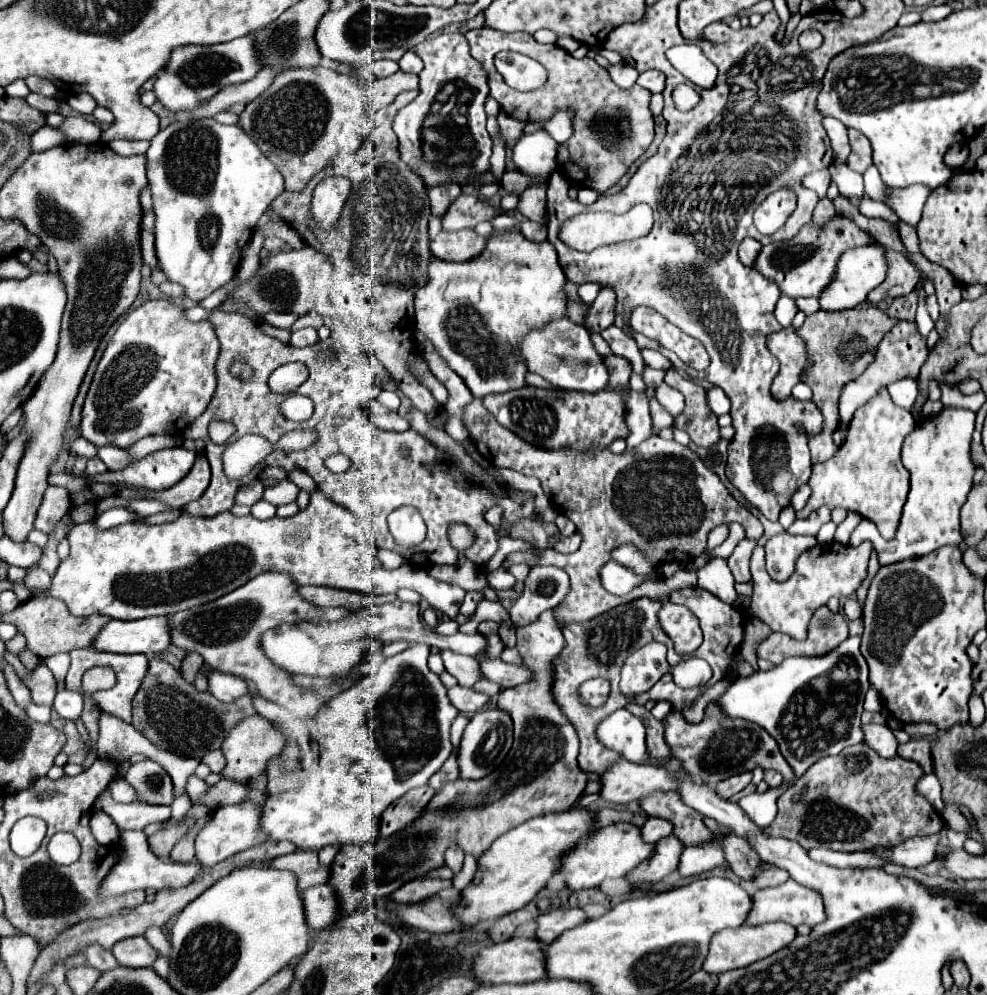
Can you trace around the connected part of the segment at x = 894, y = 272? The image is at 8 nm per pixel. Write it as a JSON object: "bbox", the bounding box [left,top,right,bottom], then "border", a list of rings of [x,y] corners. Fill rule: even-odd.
{"bbox":[869,247,915,303],"border":[[[885,247],[885,255],[889,261],[889,273],[881,285],[877,285],[869,293],[871,303],[881,303],[899,295],[907,295],[915,289],[915,269],[905,257],[893,249]]]}

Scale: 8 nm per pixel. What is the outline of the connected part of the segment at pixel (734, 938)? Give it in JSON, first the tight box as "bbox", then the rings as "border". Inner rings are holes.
{"bbox":[703,923,797,975],"border":[[[765,923],[765,925],[757,925],[757,927],[741,925],[737,929],[723,929],[713,935],[713,941],[709,941],[709,957],[703,963],[703,971],[711,973],[711,975],[713,973],[719,975],[723,971],[751,965],[763,957],[769,957],[771,953],[779,951],[781,947],[789,945],[795,935],[797,935],[795,927],[785,925],[785,923]]]}

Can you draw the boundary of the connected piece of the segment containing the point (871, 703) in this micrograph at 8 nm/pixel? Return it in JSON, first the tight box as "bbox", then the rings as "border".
{"bbox":[865,687,881,711],"border":[[[873,687],[865,695],[865,711],[881,711],[881,697]]]}

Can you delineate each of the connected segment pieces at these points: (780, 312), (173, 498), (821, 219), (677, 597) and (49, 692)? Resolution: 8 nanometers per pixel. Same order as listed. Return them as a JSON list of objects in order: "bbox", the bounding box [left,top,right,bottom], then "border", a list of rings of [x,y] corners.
[{"bbox":[775,297,797,327],"border":[[[781,297],[777,301],[777,307],[775,307],[775,317],[777,321],[783,325],[783,327],[789,327],[791,325],[791,319],[795,317],[797,313],[797,307],[795,307],[795,301],[791,297]]]},{"bbox":[145,453,211,509],"border":[[[203,453],[197,455],[195,465],[191,467],[191,471],[187,473],[187,477],[183,477],[177,485],[173,485],[171,489],[165,491],[145,491],[147,499],[155,499],[161,501],[173,509],[179,509],[183,505],[187,505],[189,501],[199,499],[211,479],[211,469],[209,469],[209,461]]]},{"bbox":[811,199,837,225],"border":[[[821,199],[813,211],[811,217],[811,225],[827,225],[829,221],[833,221],[833,217],[837,217],[837,211],[833,207],[833,203],[829,199]]]},{"bbox":[669,587,735,685],"border":[[[701,587],[677,589],[677,591],[673,591],[673,593],[669,595],[669,601],[673,601],[673,603],[685,603],[685,607],[689,607],[698,618],[701,631],[703,631],[703,643],[701,643],[701,647],[695,651],[695,657],[701,657],[701,659],[705,659],[705,661],[711,665],[713,677],[711,677],[709,685],[717,683],[717,681],[723,677],[723,673],[725,673],[725,669],[727,669],[727,665],[729,665],[729,659],[731,659],[731,653],[727,651],[727,647],[729,647],[729,643],[731,643],[731,615],[733,615],[735,609],[733,609],[731,605],[723,603],[721,599],[717,599],[715,595],[711,595],[709,591],[701,589]]]},{"bbox":[23,663,55,705],"border":[[[41,663],[37,669],[29,671],[25,677],[23,677],[27,689],[31,691],[31,699],[35,703],[43,703],[43,705],[53,705],[53,697],[55,697],[55,679],[53,679],[53,673]]]}]

